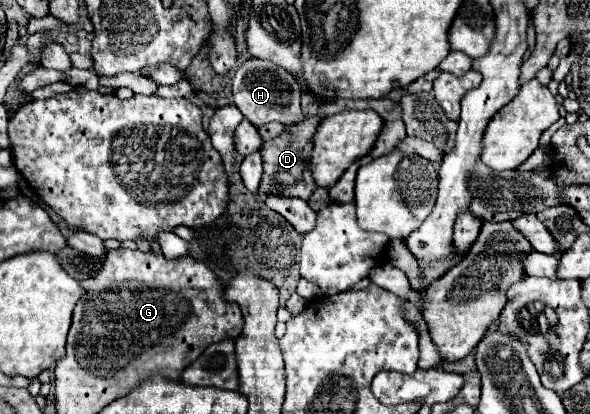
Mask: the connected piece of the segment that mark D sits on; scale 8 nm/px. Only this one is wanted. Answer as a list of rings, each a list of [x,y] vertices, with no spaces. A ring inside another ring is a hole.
[[[308,116],[300,124],[290,124],[284,132],[272,140],[266,140],[260,154],[264,162],[264,176],[260,184],[260,194],[280,194],[280,196],[296,196],[302,200],[310,200],[316,190],[316,182],[312,176],[312,138],[320,124],[320,116]]]

